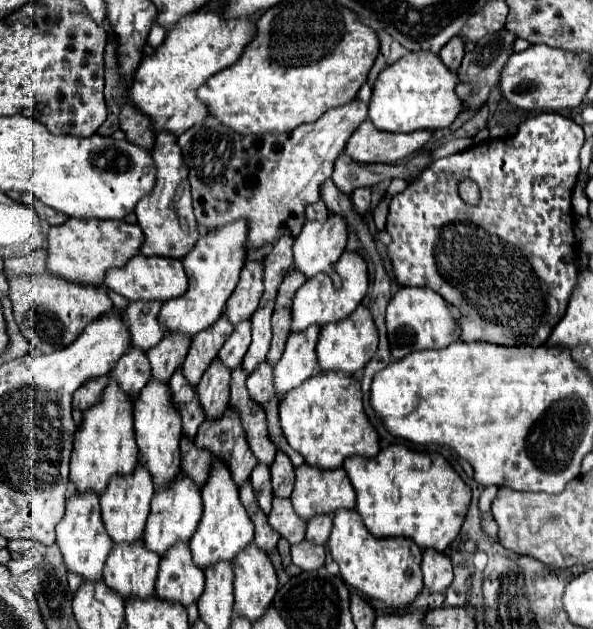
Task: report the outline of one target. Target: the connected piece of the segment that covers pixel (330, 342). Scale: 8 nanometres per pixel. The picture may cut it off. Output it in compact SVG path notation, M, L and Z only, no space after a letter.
M360 305L350 317L322 327L320 341L316 345L316 353L318 353L318 363L320 363L322 371L356 373L372 359L372 355L376 353L376 347L378 347L378 329L374 325L372 313L366 305Z

